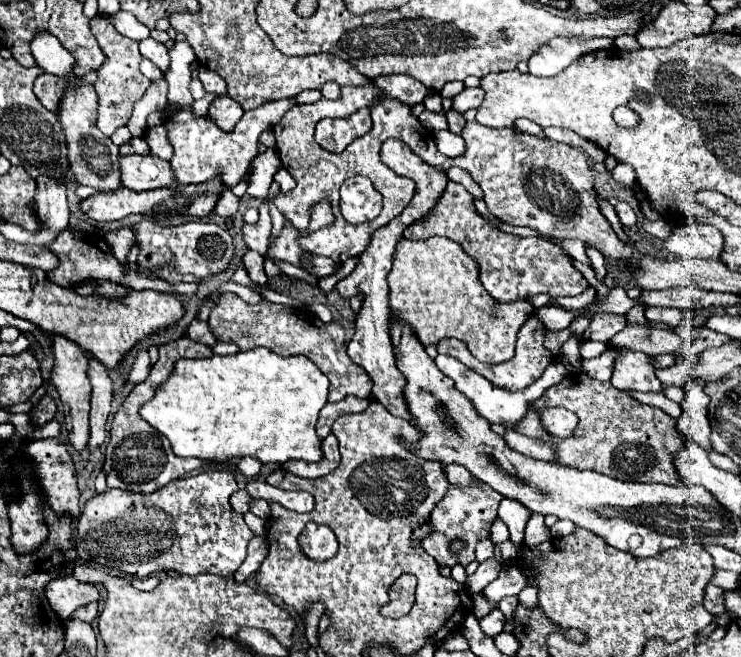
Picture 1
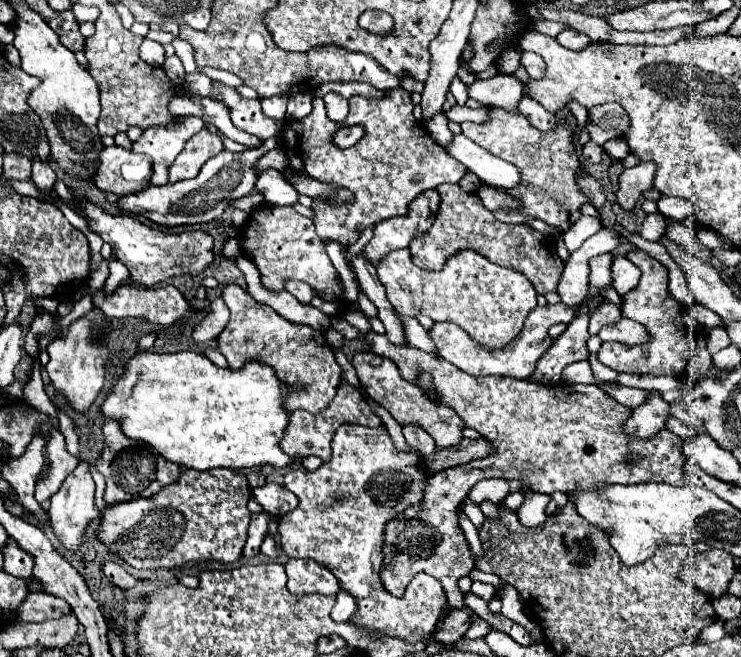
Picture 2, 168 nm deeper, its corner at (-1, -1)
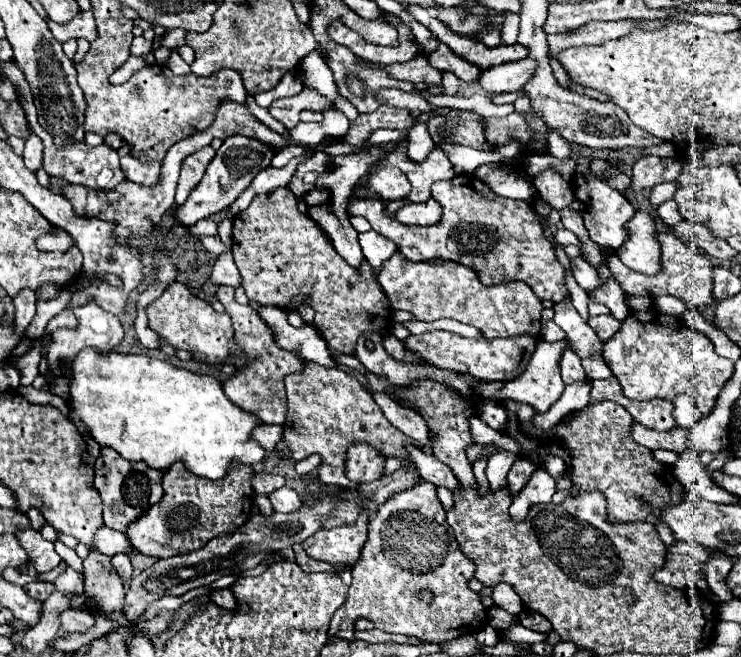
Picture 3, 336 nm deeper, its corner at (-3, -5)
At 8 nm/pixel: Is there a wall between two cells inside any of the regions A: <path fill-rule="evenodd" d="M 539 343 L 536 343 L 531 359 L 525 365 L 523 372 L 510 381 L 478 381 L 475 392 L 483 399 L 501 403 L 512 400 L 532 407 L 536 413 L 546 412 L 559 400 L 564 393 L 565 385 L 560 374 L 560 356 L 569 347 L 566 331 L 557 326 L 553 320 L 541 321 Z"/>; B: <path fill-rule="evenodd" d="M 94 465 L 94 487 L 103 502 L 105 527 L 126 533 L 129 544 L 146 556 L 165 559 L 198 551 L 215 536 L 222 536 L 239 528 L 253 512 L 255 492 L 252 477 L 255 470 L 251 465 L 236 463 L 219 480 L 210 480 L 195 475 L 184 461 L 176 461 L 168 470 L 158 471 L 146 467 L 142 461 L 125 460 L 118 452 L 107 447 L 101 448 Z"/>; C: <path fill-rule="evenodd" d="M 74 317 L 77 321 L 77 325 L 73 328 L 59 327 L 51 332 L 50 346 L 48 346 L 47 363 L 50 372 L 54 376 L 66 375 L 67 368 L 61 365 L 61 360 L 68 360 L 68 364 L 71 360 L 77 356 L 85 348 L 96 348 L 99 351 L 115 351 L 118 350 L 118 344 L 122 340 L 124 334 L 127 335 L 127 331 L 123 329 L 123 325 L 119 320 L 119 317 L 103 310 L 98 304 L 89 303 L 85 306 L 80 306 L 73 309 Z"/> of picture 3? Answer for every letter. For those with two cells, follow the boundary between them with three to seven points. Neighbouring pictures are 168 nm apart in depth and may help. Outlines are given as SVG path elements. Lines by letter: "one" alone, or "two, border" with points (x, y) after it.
A: two, border (539, 339), (551, 342), (561, 339), (566, 340)
B: two, border (163, 471), (160, 482), (162, 489), (161, 497), (138, 517), (125, 532)
C: one

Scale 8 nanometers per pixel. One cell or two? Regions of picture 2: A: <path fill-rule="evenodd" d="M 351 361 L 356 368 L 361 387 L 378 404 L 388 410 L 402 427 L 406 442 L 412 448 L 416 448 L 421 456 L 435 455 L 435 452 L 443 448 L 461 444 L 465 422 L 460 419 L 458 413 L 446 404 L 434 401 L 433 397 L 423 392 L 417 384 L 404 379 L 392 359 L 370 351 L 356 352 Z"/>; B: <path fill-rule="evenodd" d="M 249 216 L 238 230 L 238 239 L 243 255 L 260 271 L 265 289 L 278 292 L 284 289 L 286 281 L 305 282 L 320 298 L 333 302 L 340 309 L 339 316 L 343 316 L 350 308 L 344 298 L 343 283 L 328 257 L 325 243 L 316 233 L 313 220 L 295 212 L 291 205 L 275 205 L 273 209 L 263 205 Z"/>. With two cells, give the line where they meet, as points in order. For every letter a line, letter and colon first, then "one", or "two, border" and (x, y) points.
A: two, border (402, 427), (408, 424), (418, 425), (441, 448)
B: one

